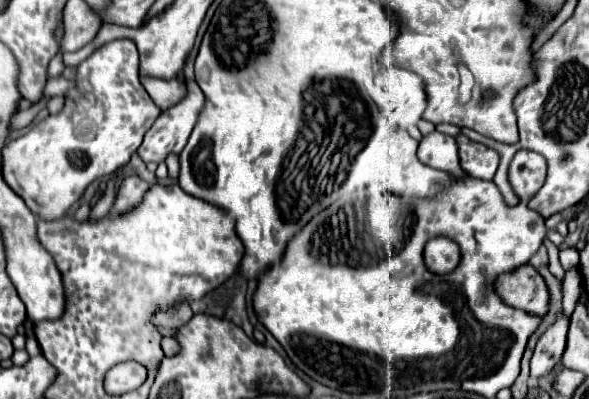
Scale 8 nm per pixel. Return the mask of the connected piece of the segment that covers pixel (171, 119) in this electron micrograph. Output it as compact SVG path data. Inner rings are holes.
M187 80L187 88L189 94L179 104L165 110L145 134L145 140L137 150L143 162L161 162L169 152L179 154L185 146L185 140L189 138L189 132L193 130L197 114L205 102L193 80Z

